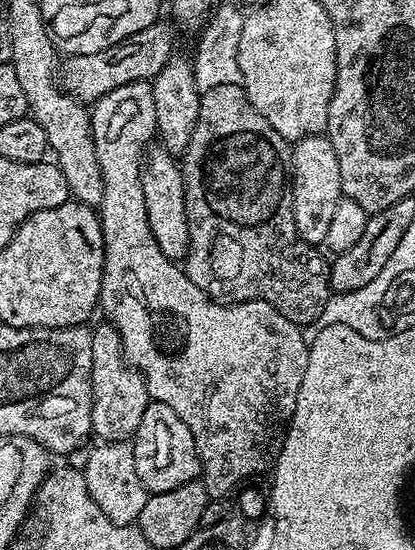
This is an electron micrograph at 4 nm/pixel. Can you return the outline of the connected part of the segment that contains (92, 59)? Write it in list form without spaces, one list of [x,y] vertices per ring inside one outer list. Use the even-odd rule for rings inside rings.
[[[157,21],[149,25],[149,29],[141,29],[141,33],[133,33],[128,39],[122,39],[117,45],[105,49],[101,53],[85,53],[72,55],[61,67],[61,86],[66,94],[72,95],[84,105],[105,97],[117,85],[129,85],[133,81],[152,80],[176,54],[175,31],[170,22]]]

